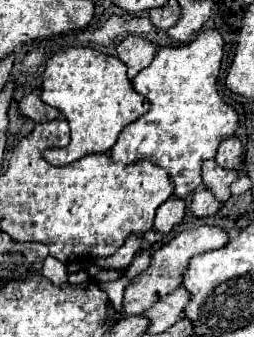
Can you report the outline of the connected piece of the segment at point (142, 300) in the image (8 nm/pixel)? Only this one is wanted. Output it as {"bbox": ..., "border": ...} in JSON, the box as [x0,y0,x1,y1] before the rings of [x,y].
{"bbox":[114,227,228,321],"border":[[[194,227],[190,231],[182,231],[180,235],[176,235],[170,243],[166,243],[164,247],[160,247],[158,251],[154,251],[150,265],[138,273],[128,287],[124,289],[124,299],[122,299],[122,311],[114,313],[114,321],[120,321],[128,315],[140,315],[144,309],[150,309],[150,305],[154,305],[160,297],[166,297],[166,293],[172,293],[176,287],[180,287],[182,281],[182,273],[188,265],[188,261],[198,255],[198,253],[206,253],[210,249],[218,249],[228,241],[228,235],[224,229],[220,227]]]}

